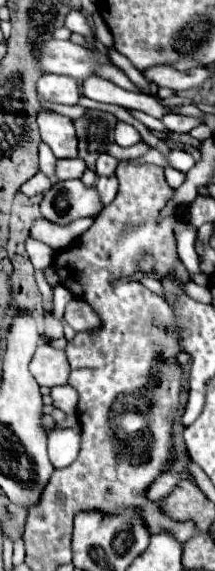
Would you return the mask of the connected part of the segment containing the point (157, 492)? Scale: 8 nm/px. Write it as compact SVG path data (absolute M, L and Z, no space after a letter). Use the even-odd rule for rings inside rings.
M166 472L166 474L160 474L158 480L154 480L150 484L150 488L146 490L146 498L148 500L160 500L160 498L168 496L174 490L174 486L178 484L178 480L182 480L182 478L192 480L192 476L188 472Z

